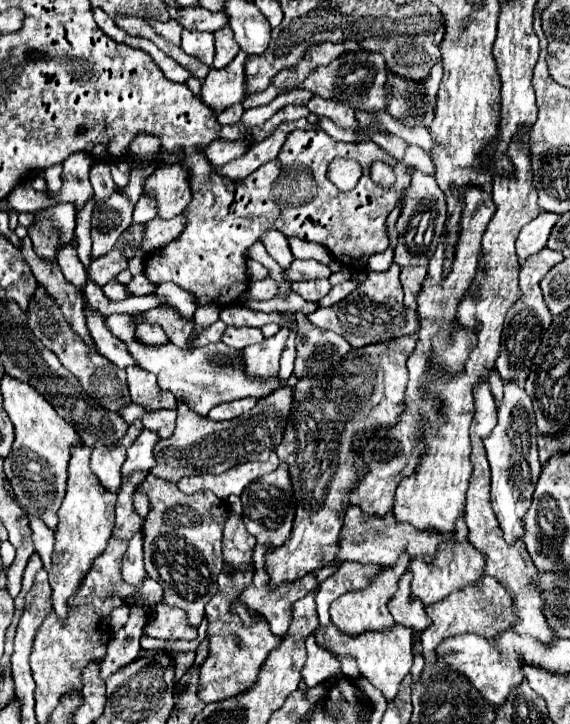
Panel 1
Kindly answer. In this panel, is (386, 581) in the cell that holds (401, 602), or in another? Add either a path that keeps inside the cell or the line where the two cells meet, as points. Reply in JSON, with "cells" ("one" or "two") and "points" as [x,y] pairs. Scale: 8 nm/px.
{"cells":"two","points":[[395,623],[392,614],[390,614],[388,605],[389,601],[392,599],[392,596],[396,593],[397,585],[400,581],[400,578],[408,571]]}

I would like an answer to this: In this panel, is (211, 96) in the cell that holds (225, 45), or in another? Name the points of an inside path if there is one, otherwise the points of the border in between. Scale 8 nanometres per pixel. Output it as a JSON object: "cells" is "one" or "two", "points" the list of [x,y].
{"cells":"two","points":[[212,67],[217,69],[225,68],[240,51]]}

